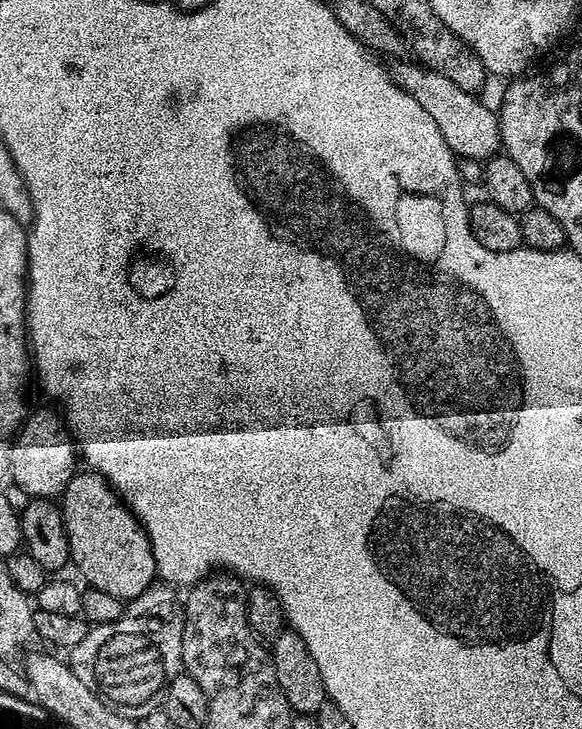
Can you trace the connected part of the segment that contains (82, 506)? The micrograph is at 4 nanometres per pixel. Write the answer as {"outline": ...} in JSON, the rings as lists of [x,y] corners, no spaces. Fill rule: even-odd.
{"outline":[[[91,470],[77,471],[72,481],[64,487],[62,511],[68,535],[68,555],[74,568],[76,564],[77,570],[84,575],[85,585],[106,590],[106,594],[114,594],[114,598],[125,602],[137,600],[146,589],[153,587],[158,573],[148,535],[136,515],[113,492],[112,485],[103,476],[97,476]]]}

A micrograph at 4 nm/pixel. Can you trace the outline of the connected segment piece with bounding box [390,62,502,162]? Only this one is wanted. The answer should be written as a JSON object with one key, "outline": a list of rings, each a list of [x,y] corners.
{"outline":[[[404,62],[391,65],[392,80],[399,88],[406,90],[406,94],[410,94],[414,102],[419,102],[430,113],[430,118],[434,118],[438,130],[442,130],[442,138],[446,138],[446,146],[450,146],[450,150],[456,153],[457,157],[464,159],[465,156],[468,160],[483,162],[501,151],[500,117],[479,100],[479,95],[462,90],[462,86],[454,86],[450,78],[438,74],[432,68],[425,68],[419,62],[400,63]]]}

